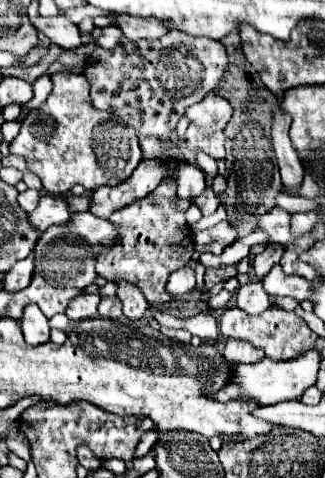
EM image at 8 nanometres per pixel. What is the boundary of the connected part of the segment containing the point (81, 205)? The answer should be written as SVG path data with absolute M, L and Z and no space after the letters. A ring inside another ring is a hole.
M84 192L80 198L78 198L78 196L74 198L74 196L70 194L70 196L68 196L68 200L70 200L70 204L72 204L72 212L88 210L88 208L90 208L90 204L88 204L88 202L90 202L90 196L92 196L90 192Z

